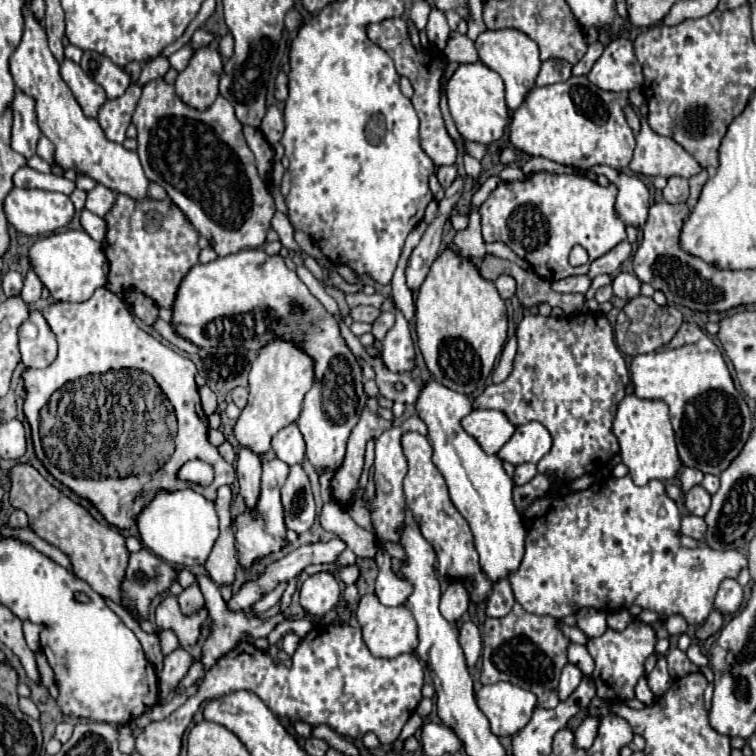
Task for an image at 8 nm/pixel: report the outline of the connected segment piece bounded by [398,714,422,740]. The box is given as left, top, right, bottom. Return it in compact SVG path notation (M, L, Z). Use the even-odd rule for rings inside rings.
M412 714L412 718L406 722L406 726L402 728L402 732L400 732L400 736L398 736L398 740L406 740L408 736L412 736L418 728L422 726L422 718L418 716L418 714Z

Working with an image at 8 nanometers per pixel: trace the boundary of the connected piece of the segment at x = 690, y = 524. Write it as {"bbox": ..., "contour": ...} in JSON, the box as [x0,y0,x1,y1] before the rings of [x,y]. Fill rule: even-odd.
{"bbox":[680,514,706,542],"contour":[[[684,514],[682,516],[682,526],[680,526],[680,532],[690,536],[690,538],[696,538],[698,542],[704,542],[704,534],[706,534],[706,522],[704,518],[700,516],[694,516],[694,514]]]}

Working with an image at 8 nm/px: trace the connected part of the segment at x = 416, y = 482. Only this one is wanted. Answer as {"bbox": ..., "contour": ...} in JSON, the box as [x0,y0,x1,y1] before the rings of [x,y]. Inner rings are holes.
{"bbox":[402,432,492,604],"contour":[[[406,432],[402,436],[402,448],[404,456],[408,460],[408,474],[404,478],[404,494],[406,494],[406,506],[412,512],[414,520],[418,522],[422,536],[434,546],[438,556],[438,572],[448,578],[466,578],[472,580],[476,588],[472,588],[470,600],[474,604],[480,604],[488,598],[492,590],[492,582],[486,578],[478,564],[478,552],[474,548],[474,538],[470,532],[470,526],[462,518],[462,514],[454,508],[448,490],[444,490],[444,478],[438,472],[438,468],[432,462],[432,446],[430,440],[418,432]]]}

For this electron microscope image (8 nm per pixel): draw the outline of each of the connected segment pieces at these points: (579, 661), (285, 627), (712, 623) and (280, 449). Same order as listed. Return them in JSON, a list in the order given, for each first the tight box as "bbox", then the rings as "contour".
[{"bbox":[568,644,594,676],"contour":[[[570,644],[568,660],[570,660],[570,664],[578,666],[584,676],[590,676],[594,672],[594,660],[588,654],[588,650],[584,646],[580,646],[580,644]]]},{"bbox":[268,618,312,644],"contour":[[[300,618],[300,620],[284,620],[284,622],[280,622],[280,624],[270,632],[268,640],[270,640],[270,644],[276,644],[286,632],[294,632],[294,634],[298,634],[300,638],[304,638],[310,630],[312,630],[312,622],[306,620],[306,618]]]},{"bbox":[696,610,724,642],"contour":[[[712,610],[712,614],[708,616],[708,620],[698,628],[696,636],[704,642],[704,640],[710,638],[714,632],[718,632],[718,630],[722,628],[722,624],[724,624],[724,614],[718,612],[718,610]]]},{"bbox":[272,422,306,466],"contour":[[[292,422],[290,426],[282,428],[274,438],[272,438],[272,450],[278,454],[280,460],[284,460],[286,464],[294,466],[294,464],[302,464],[304,460],[304,450],[306,450],[306,442],[298,430],[298,424]]]}]

